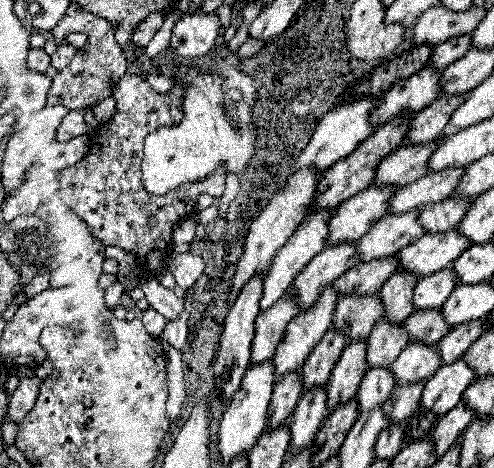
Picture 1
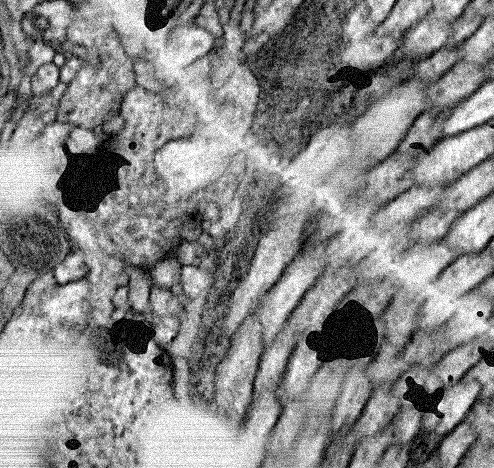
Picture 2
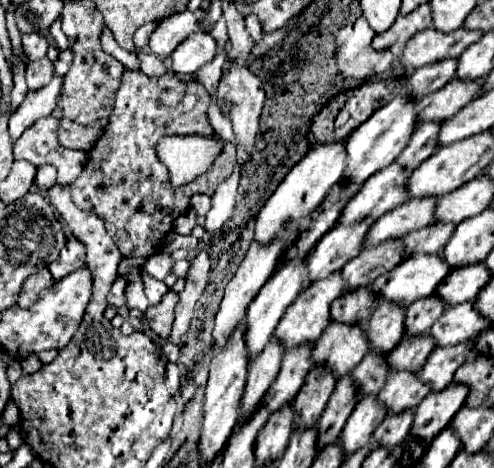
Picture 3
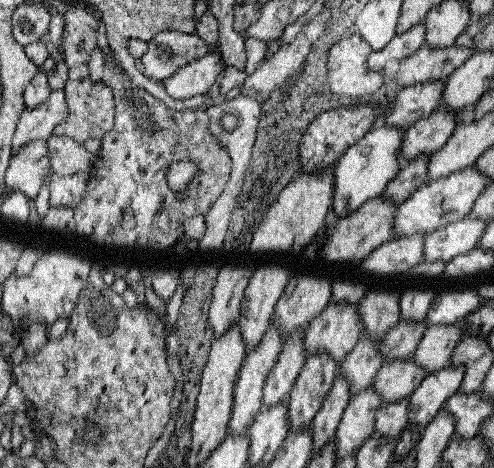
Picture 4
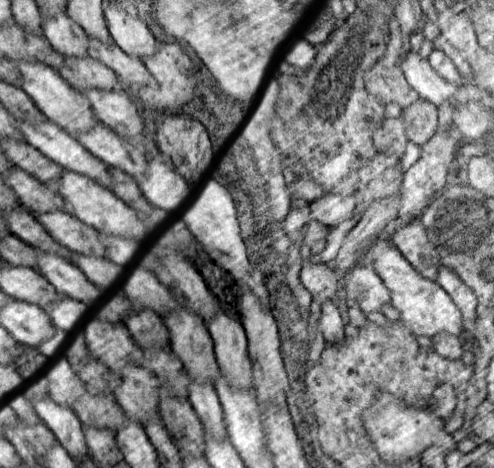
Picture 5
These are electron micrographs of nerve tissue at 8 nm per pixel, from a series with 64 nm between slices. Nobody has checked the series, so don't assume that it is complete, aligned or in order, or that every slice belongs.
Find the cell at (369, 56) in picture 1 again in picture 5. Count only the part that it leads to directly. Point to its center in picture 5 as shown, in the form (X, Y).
(173, 74)

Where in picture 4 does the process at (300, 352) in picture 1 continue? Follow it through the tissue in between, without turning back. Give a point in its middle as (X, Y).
(283, 376)

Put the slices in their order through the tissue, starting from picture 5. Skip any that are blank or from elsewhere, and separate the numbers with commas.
5, 4, 3, 2, 1

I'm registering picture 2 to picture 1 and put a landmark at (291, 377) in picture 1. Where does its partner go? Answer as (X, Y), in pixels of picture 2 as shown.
(300, 391)

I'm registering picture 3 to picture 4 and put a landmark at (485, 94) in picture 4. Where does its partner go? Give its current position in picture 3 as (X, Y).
(486, 78)

